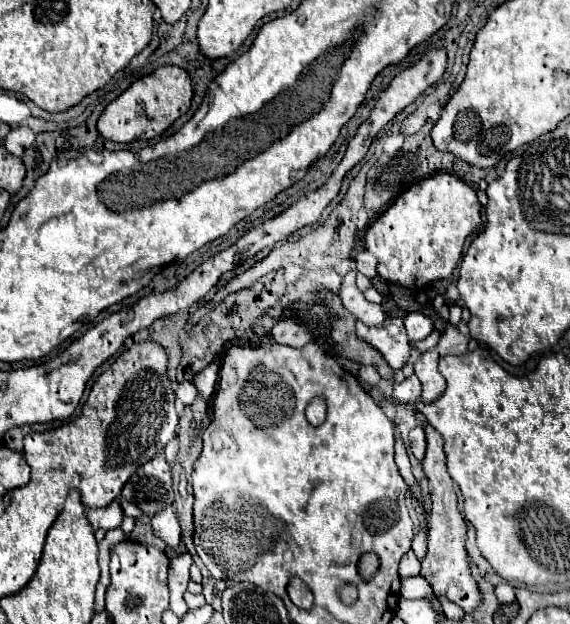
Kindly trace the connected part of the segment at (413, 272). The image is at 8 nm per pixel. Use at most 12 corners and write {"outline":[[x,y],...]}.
{"outline":[[446,172],[410,186],[366,230],[378,274],[420,290],[452,278],[482,228]]}

